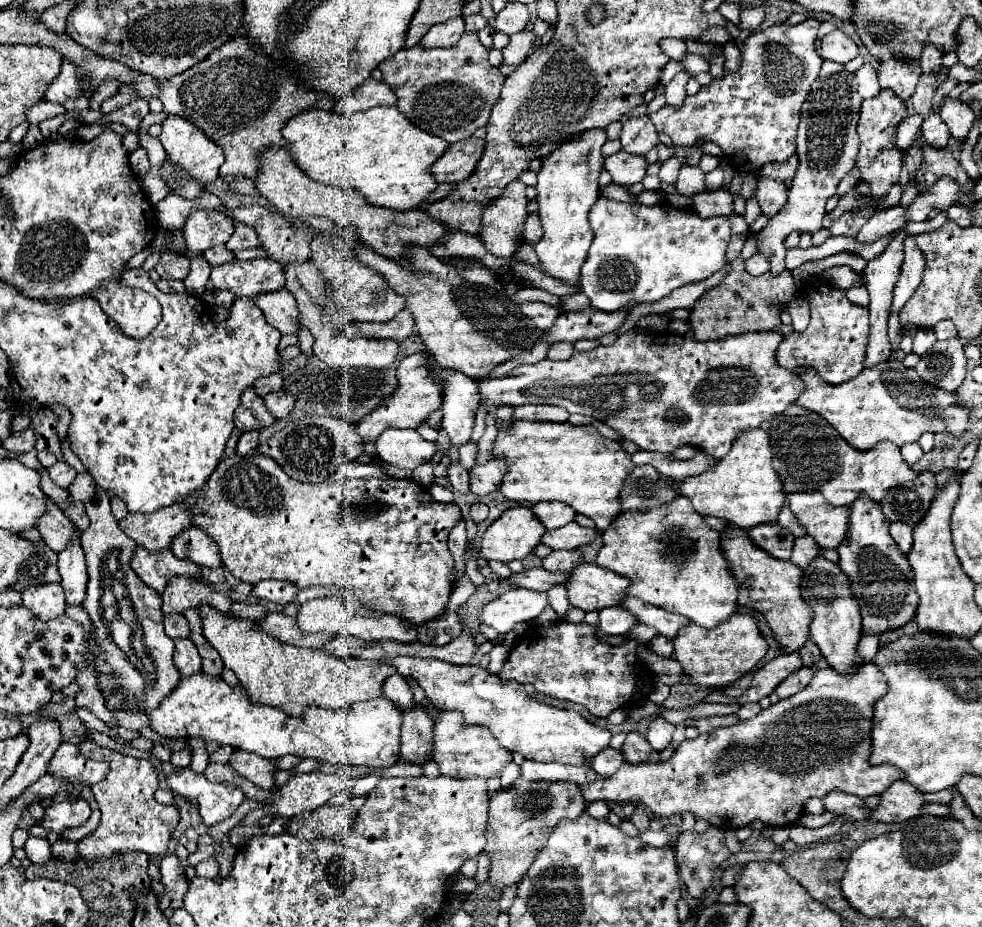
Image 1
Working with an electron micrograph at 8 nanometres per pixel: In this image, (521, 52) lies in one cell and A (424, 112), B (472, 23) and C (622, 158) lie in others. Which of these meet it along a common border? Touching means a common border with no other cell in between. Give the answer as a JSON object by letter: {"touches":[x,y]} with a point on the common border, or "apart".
{"A":{"touches":[501,72]},"B":"apart","C":"apart"}

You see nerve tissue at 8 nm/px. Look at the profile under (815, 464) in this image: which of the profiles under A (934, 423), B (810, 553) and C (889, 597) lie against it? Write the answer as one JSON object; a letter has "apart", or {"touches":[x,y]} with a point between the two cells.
{"A":{"touches":[866,449]},"B":"apart","C":{"touches":[866,498]}}

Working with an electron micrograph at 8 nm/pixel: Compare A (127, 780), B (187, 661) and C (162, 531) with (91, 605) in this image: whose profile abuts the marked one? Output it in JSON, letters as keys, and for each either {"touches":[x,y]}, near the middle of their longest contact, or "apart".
{"A":"apart","B":{"touches":[173,660]},"C":{"touches":[127,534]}}

